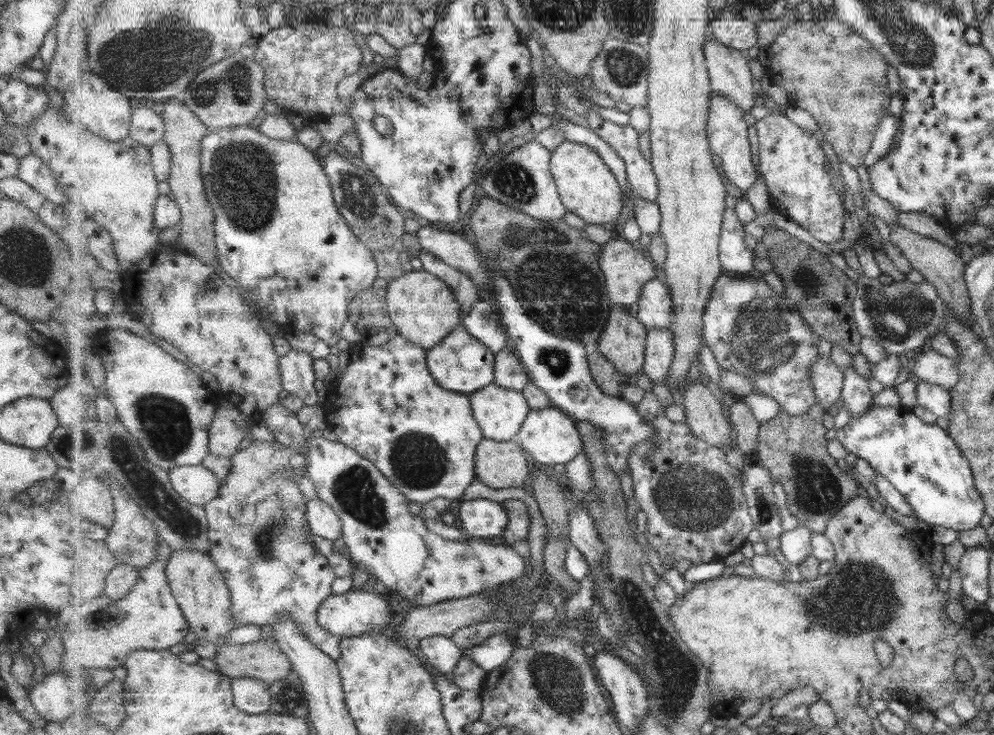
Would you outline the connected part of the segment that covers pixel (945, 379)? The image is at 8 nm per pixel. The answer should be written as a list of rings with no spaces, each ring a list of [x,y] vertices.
[[[925,348],[920,350],[910,363],[910,374],[914,378],[930,382],[949,391],[958,379],[956,365],[951,358]]]

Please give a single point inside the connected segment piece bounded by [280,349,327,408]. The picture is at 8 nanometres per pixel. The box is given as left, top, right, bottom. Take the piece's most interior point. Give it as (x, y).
(298, 374)

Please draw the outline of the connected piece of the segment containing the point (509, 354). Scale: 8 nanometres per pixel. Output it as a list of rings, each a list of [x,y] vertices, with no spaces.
[[[504,348],[496,354],[495,380],[493,384],[522,392],[530,384],[531,376],[517,350]]]

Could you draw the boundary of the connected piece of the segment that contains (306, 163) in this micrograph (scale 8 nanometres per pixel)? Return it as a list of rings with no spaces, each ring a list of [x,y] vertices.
[[[249,125],[227,127],[219,130],[211,130],[202,140],[202,173],[206,187],[206,195],[214,206],[216,214],[216,245],[218,246],[218,260],[222,271],[227,273],[233,281],[248,292],[251,300],[265,310],[275,323],[291,324],[300,332],[310,333],[321,338],[327,344],[333,346],[341,340],[341,330],[345,322],[349,320],[351,302],[362,293],[363,290],[374,286],[379,277],[379,266],[374,258],[374,251],[367,246],[339,212],[334,199],[334,189],[331,186],[330,178],[326,173],[317,154],[303,143],[296,140],[283,140],[268,137],[258,128]]]

